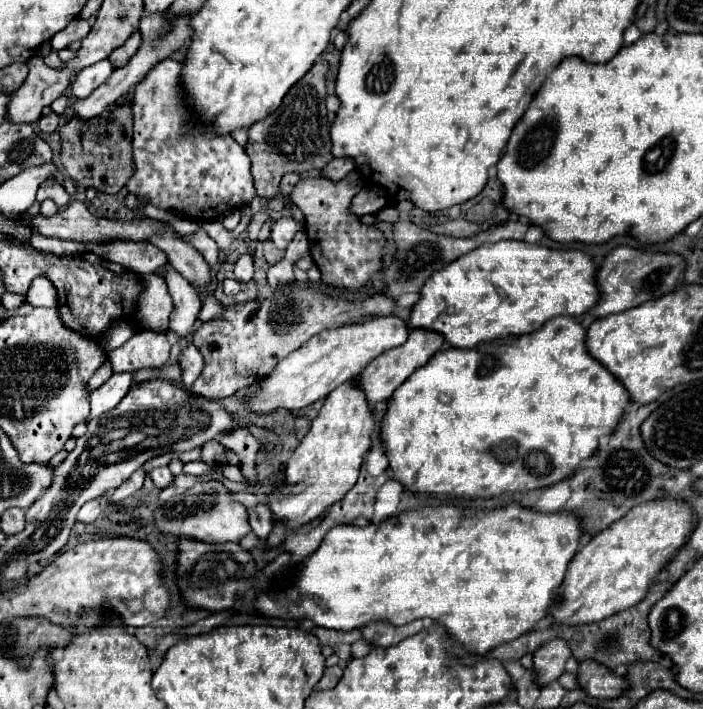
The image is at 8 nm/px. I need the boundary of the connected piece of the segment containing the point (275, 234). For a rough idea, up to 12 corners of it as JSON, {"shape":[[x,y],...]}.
{"shape":[[293,216],[279,218],[271,228],[271,242],[285,250],[301,230]]}

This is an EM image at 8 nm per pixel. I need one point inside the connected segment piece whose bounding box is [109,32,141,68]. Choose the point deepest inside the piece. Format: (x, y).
(120, 56)

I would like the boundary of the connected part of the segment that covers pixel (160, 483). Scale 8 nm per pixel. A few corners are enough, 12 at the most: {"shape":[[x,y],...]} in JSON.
{"shape":[[155,468],[149,472],[157,488],[171,484],[169,468]]}

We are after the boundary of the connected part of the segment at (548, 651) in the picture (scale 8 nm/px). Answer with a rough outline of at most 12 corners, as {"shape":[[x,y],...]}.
{"shape":[[551,640],[533,654],[537,686],[565,672],[571,656],[563,640]]}

